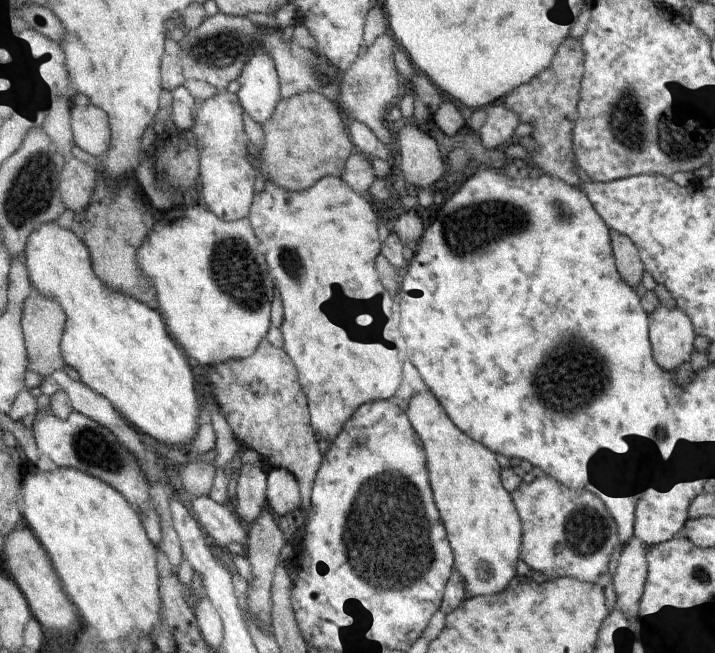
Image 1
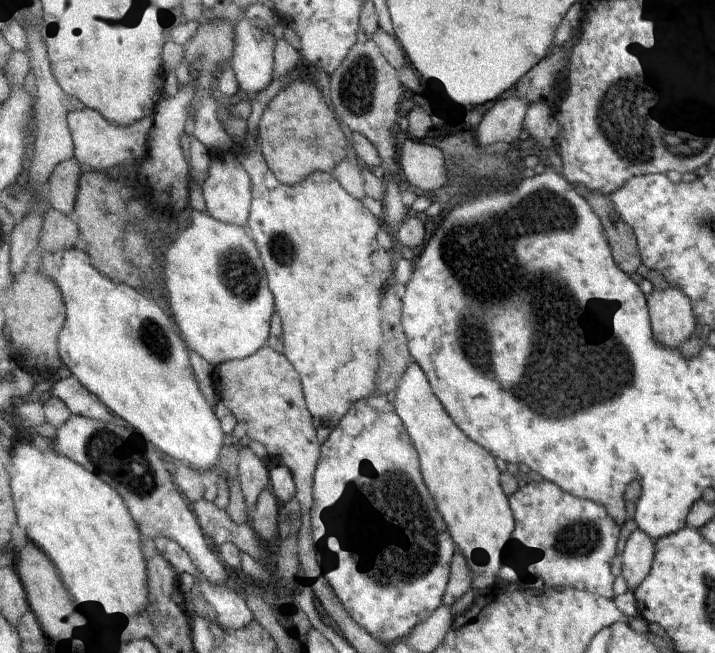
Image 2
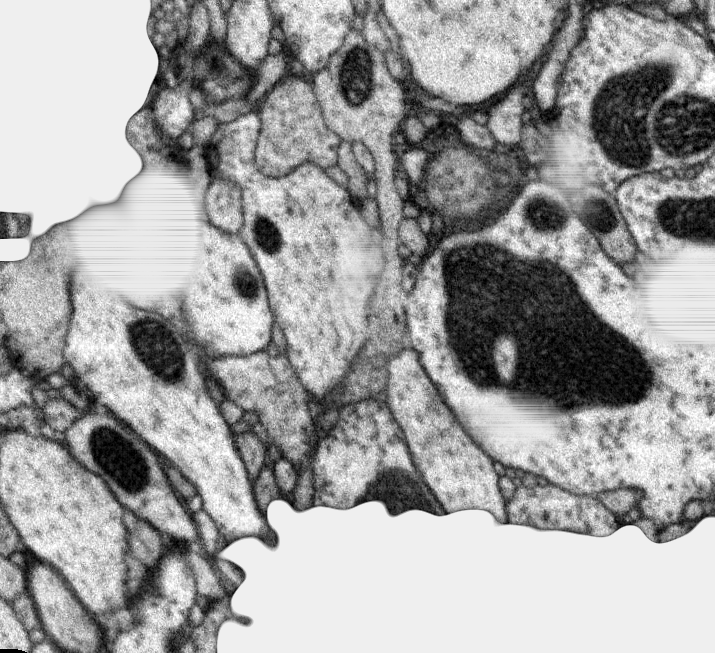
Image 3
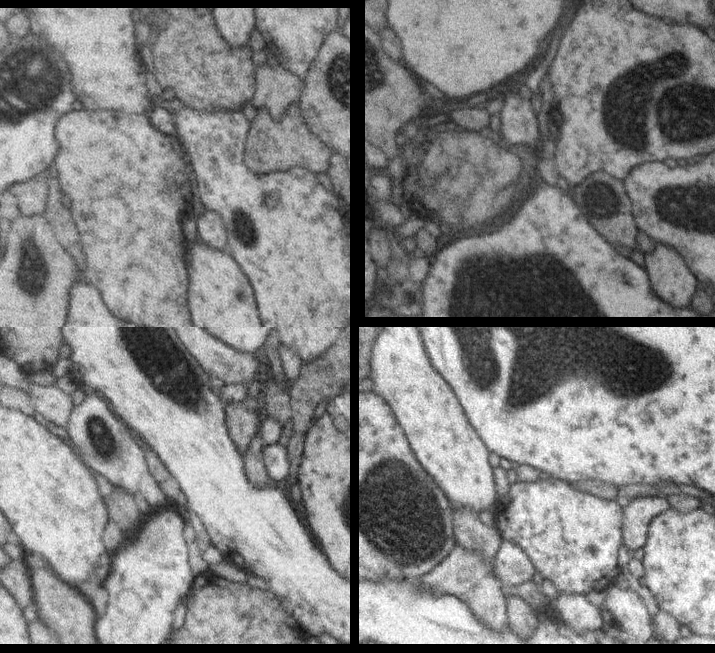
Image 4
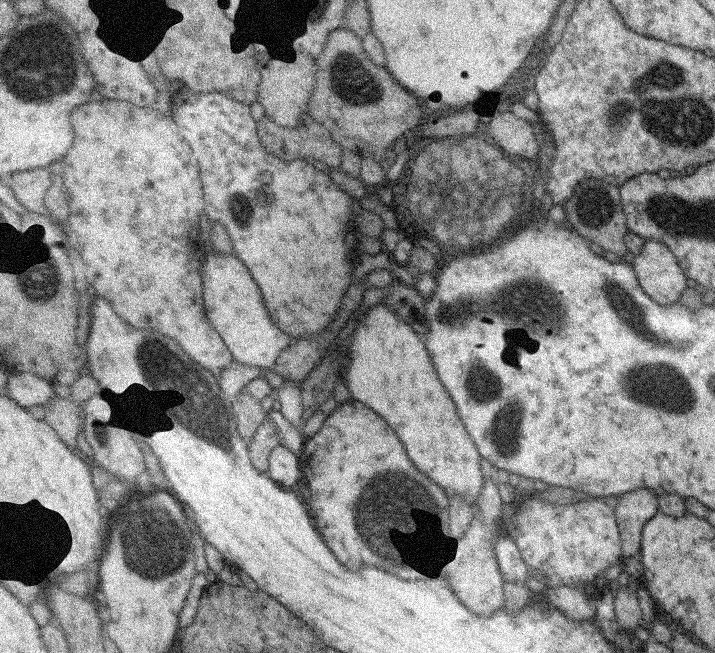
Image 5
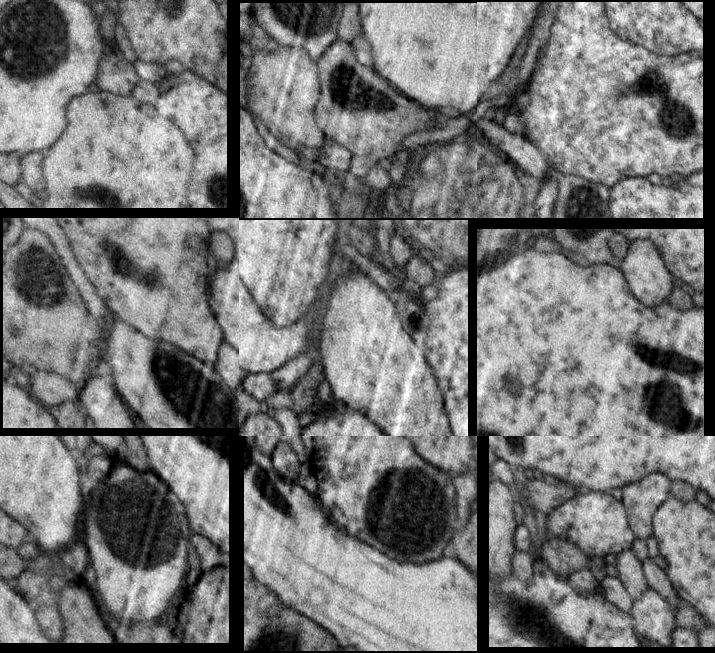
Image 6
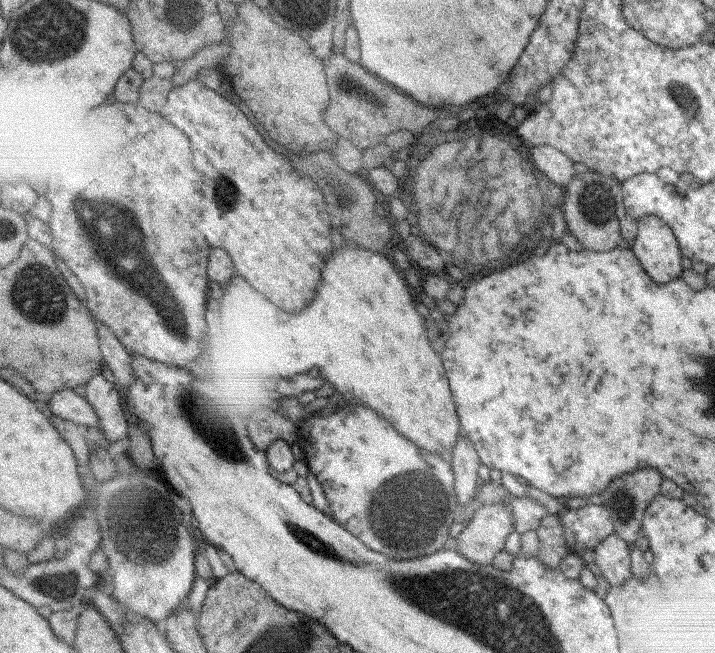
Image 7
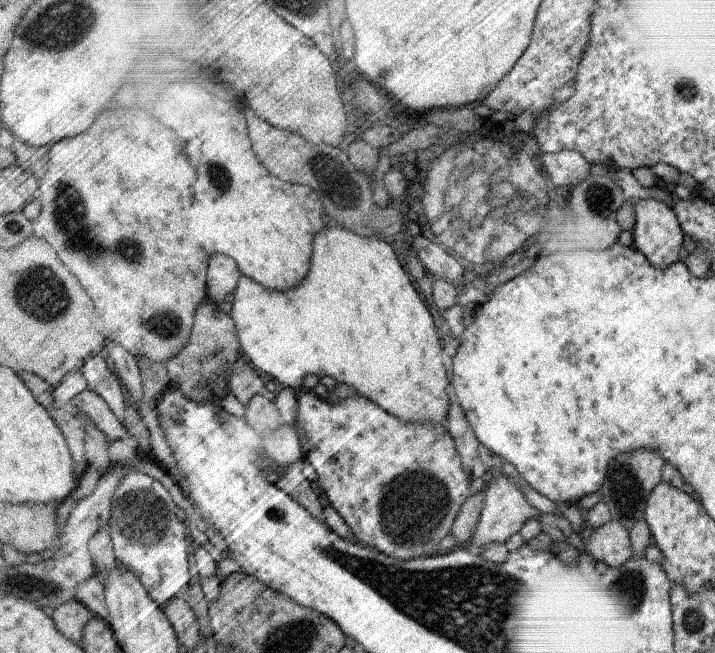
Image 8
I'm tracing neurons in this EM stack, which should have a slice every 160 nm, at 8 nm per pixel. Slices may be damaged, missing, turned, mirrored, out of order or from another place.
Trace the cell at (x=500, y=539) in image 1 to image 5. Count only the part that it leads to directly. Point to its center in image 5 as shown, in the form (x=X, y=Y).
(x=391, y=371)

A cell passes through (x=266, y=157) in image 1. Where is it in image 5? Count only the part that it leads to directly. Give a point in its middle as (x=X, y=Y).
(x=310, y=141)

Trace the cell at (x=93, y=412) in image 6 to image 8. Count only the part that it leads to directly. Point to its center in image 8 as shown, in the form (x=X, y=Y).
(x=107, y=384)

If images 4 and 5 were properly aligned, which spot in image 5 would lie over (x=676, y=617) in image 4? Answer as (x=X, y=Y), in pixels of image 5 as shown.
(x=675, y=627)

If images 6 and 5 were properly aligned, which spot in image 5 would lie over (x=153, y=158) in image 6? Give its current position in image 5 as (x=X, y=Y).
(x=165, y=168)

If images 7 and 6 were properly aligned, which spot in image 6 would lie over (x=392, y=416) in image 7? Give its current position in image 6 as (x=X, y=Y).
(x=383, y=417)

